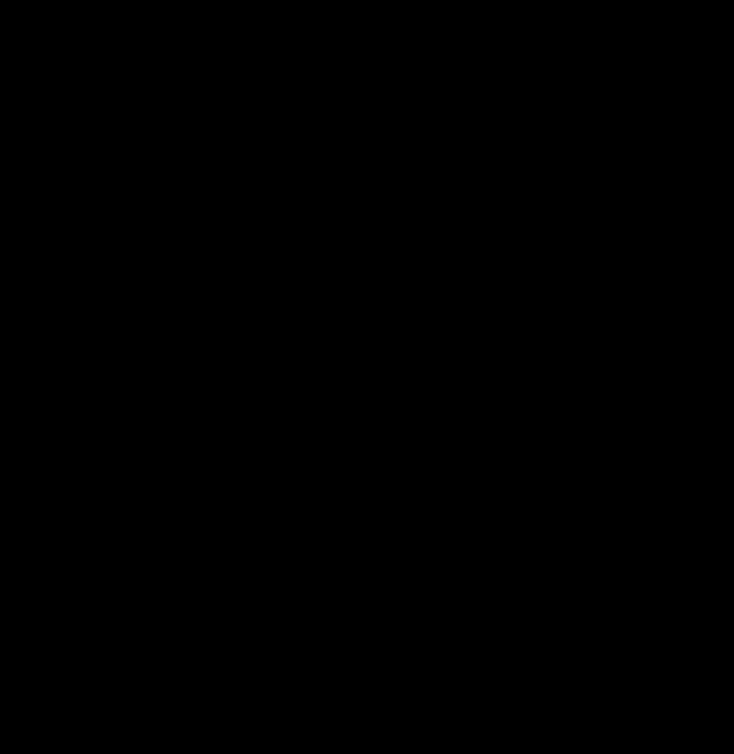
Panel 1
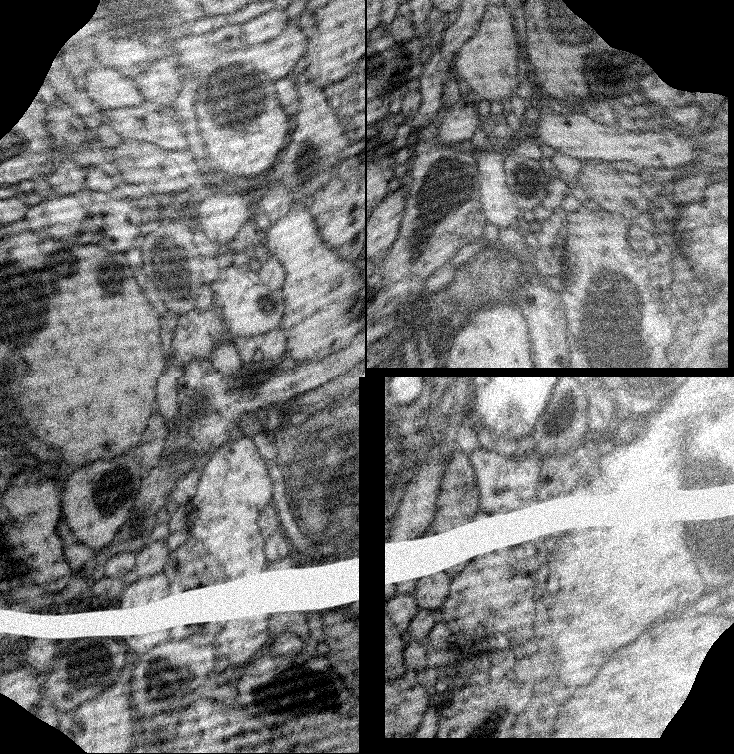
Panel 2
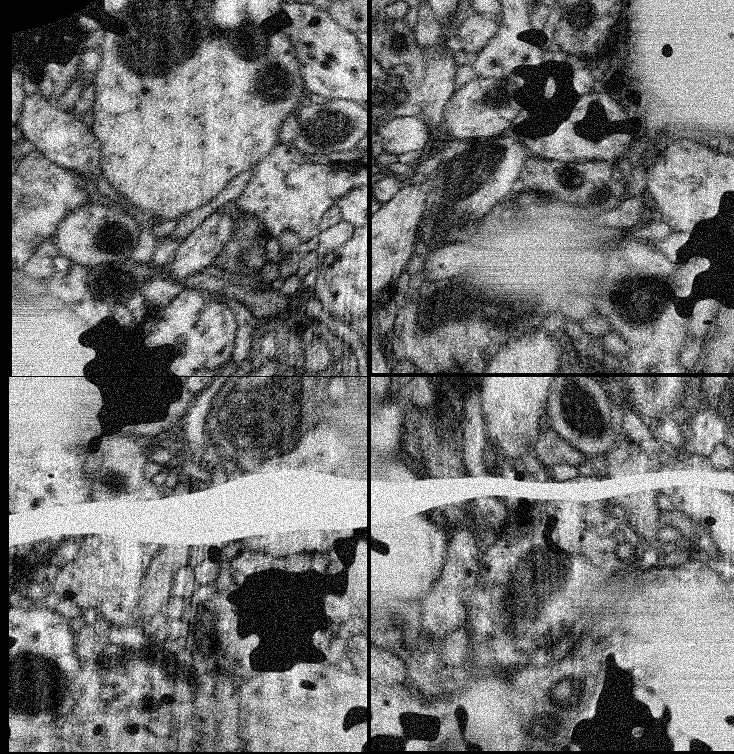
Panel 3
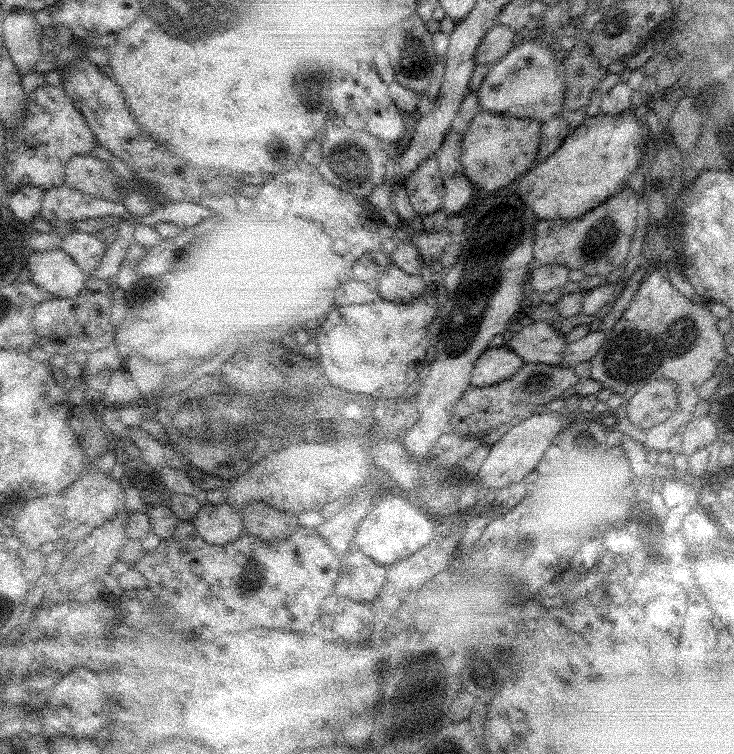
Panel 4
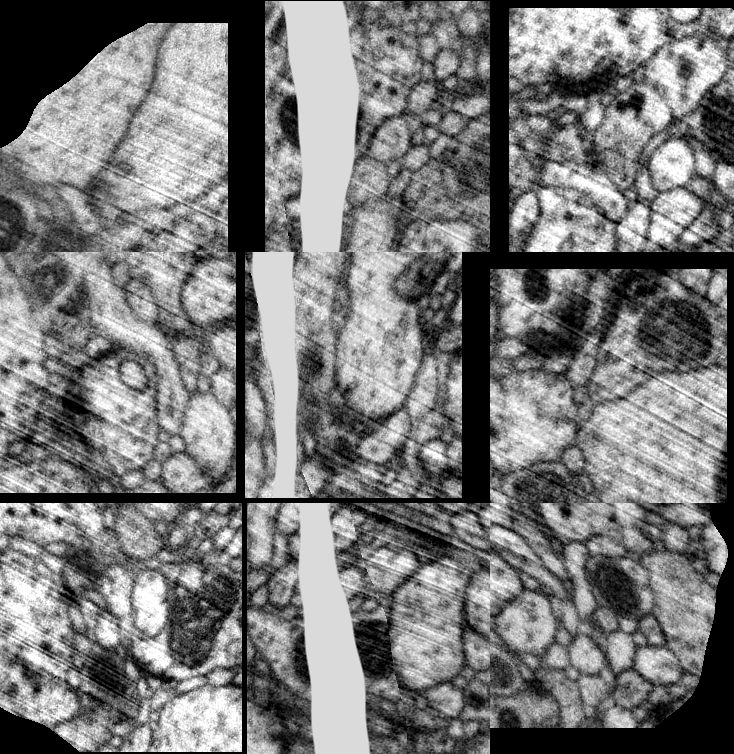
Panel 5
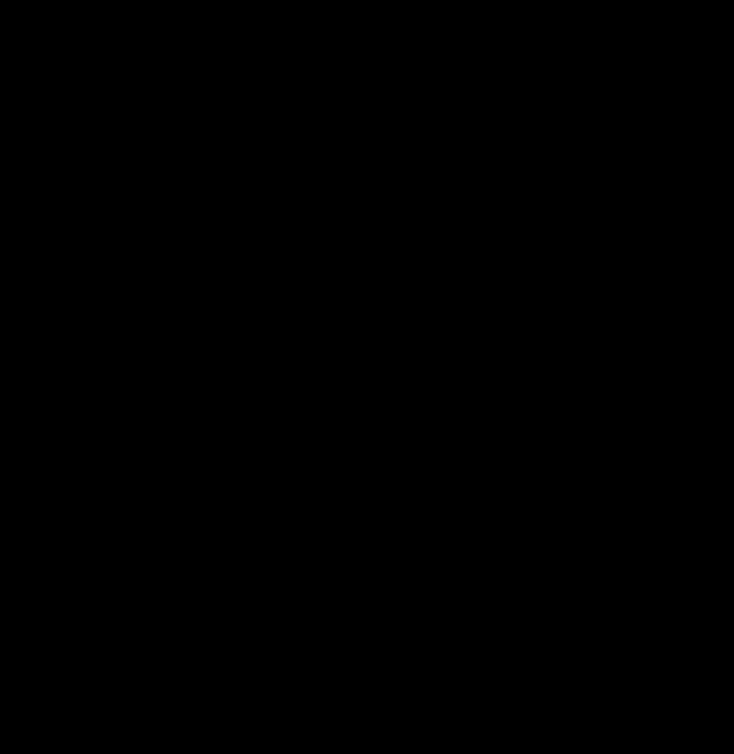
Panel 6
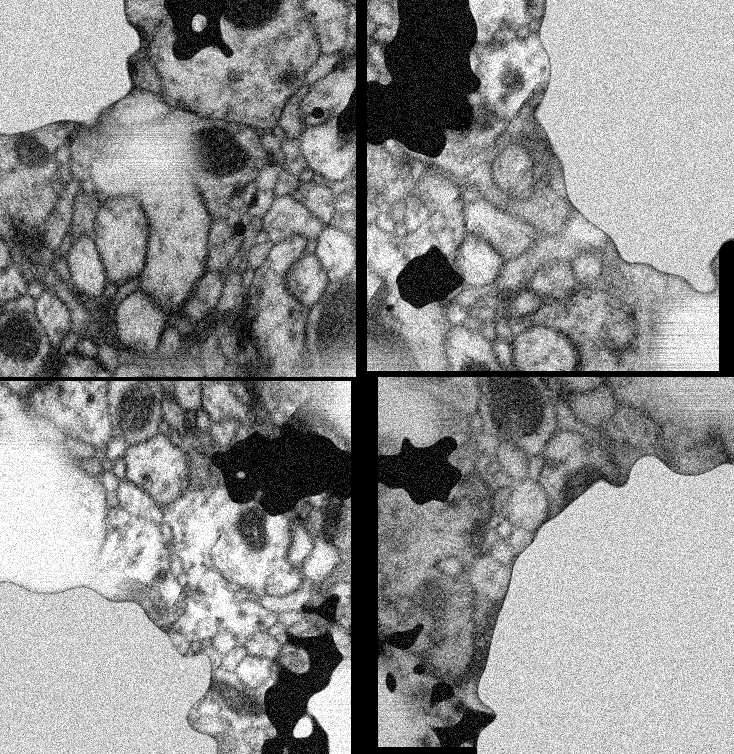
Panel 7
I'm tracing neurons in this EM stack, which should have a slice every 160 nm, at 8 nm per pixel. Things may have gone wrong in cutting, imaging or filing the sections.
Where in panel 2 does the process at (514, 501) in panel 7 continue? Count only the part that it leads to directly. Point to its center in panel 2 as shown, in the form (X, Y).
(434, 586)

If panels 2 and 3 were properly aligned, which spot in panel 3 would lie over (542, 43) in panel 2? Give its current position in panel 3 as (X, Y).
(725, 331)

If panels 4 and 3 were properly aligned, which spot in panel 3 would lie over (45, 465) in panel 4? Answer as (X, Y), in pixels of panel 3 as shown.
(82, 495)

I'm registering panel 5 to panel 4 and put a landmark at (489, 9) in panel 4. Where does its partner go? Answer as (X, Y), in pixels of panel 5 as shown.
(608, 673)

